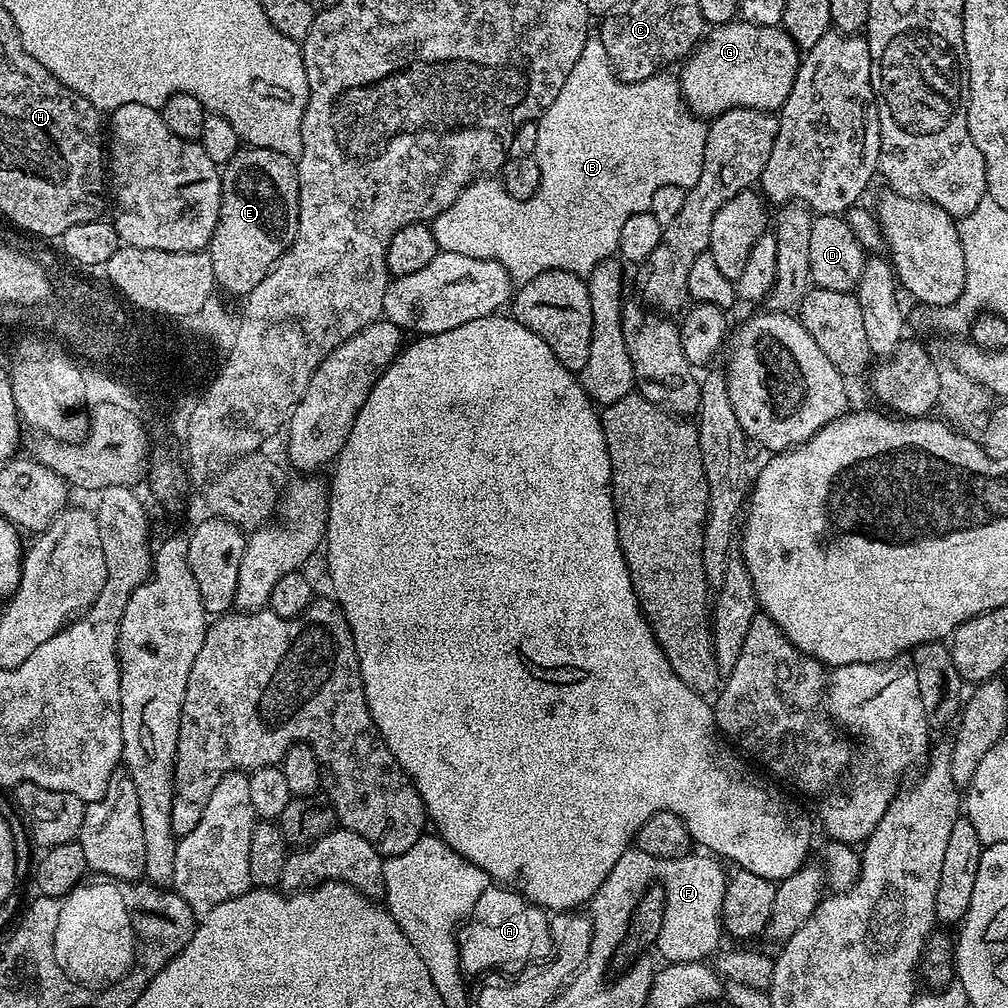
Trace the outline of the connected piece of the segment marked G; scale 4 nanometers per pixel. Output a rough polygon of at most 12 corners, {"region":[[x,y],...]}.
{"region":[[715,25],[683,61],[701,118],[775,113],[801,49],[783,27]]}

